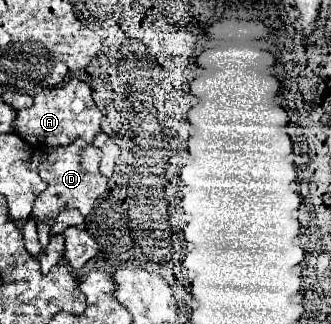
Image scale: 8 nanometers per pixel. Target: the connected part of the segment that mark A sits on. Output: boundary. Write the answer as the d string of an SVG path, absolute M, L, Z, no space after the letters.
M78 78L68 80L66 84L46 88L34 96L32 108L20 110L16 116L16 132L22 140L36 148L68 146L76 138L84 138L88 144L94 142L94 136L100 132L100 110L92 100L90 86Z

